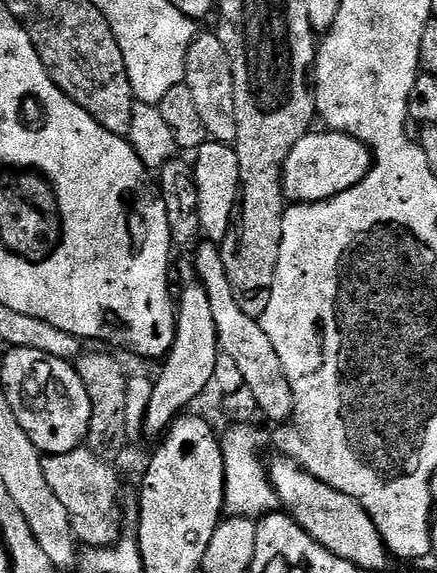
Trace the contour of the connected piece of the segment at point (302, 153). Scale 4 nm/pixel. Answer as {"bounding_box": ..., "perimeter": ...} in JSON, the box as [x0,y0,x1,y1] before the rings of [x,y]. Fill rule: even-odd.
{"bounding_box":[281,129,373,203],"perimeter":[[[322,129],[322,134],[310,132],[291,148],[285,166],[281,170],[283,192],[290,203],[322,202],[337,194],[355,188],[369,175],[373,166],[373,151],[360,137],[343,134],[339,130]]]}

